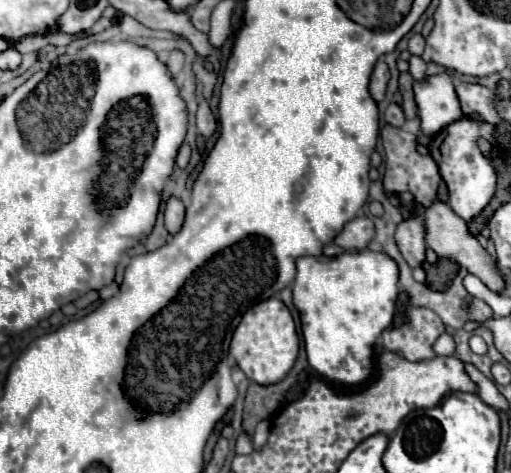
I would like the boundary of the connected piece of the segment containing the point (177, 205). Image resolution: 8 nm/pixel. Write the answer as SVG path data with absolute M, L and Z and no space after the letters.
M170 198L164 216L166 216L166 230L170 234L176 234L184 222L184 204L178 198Z

